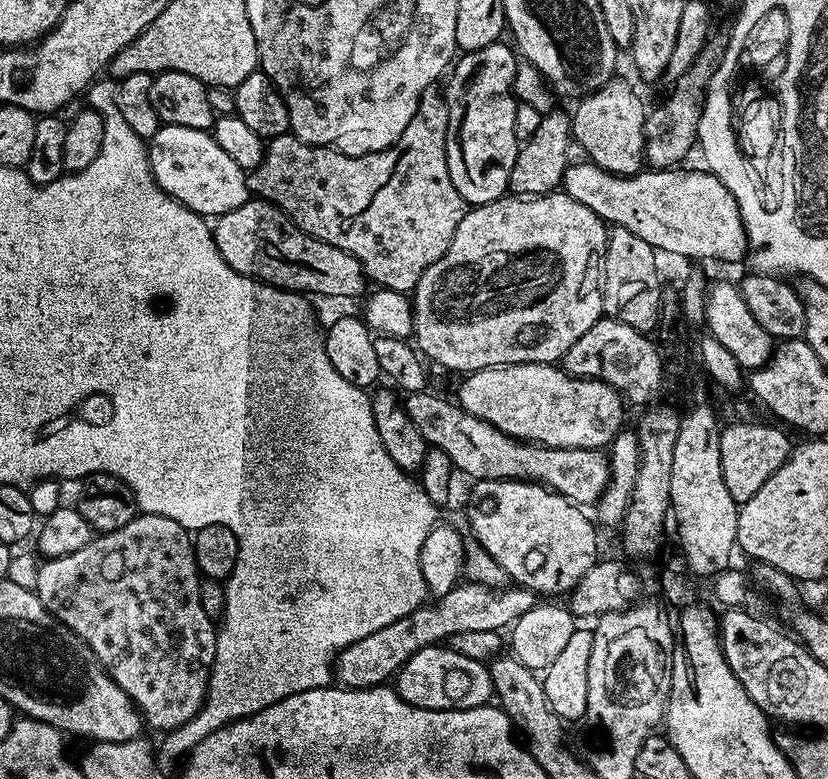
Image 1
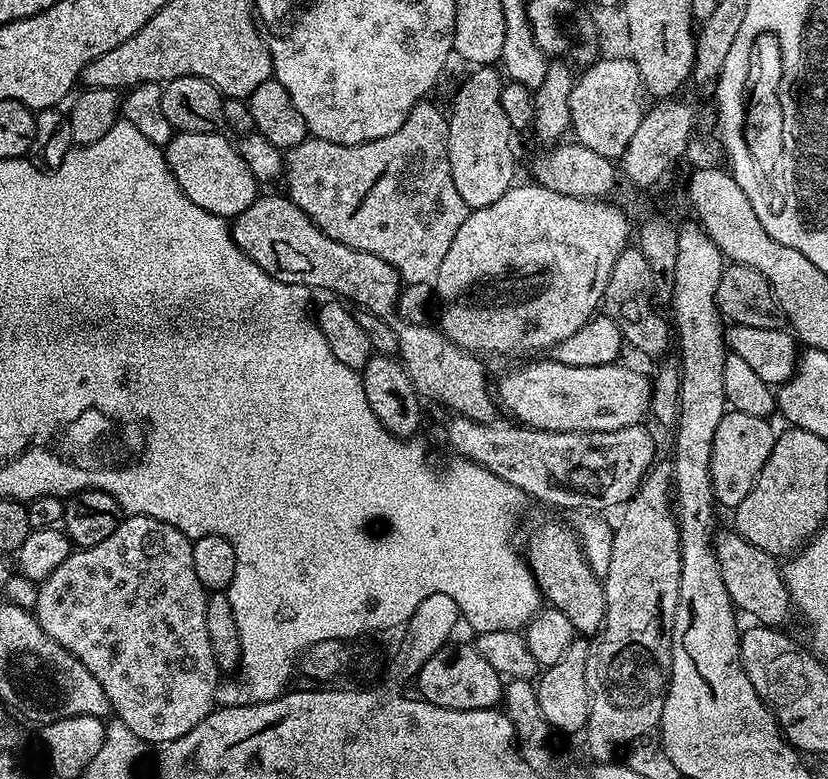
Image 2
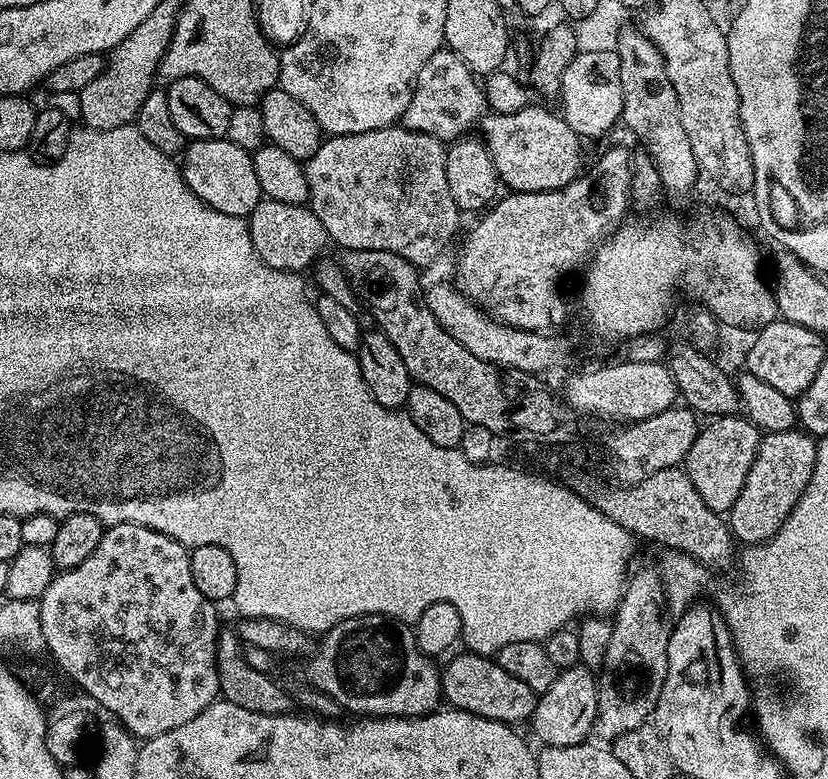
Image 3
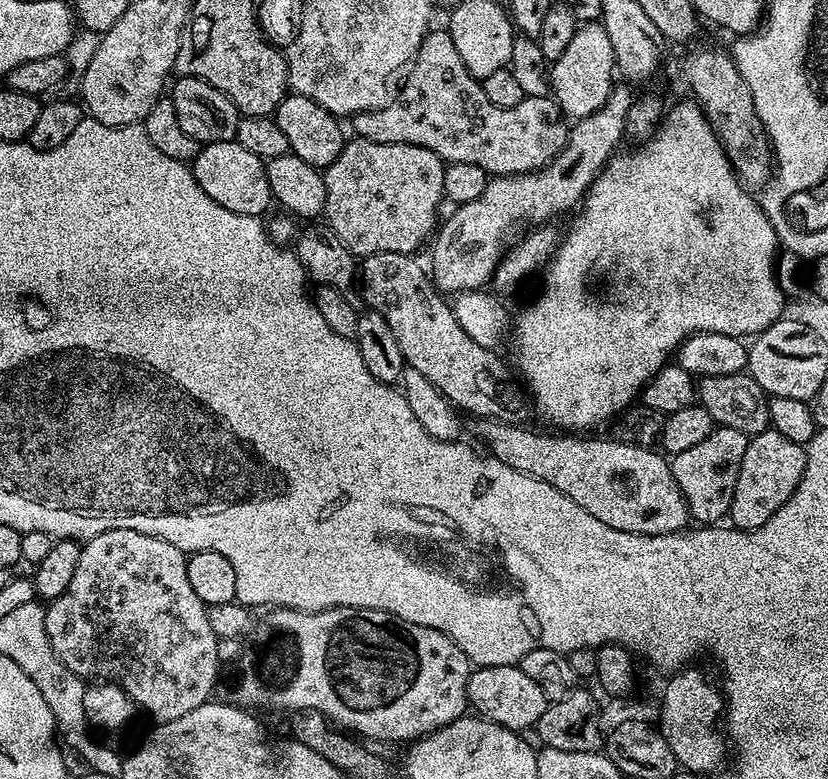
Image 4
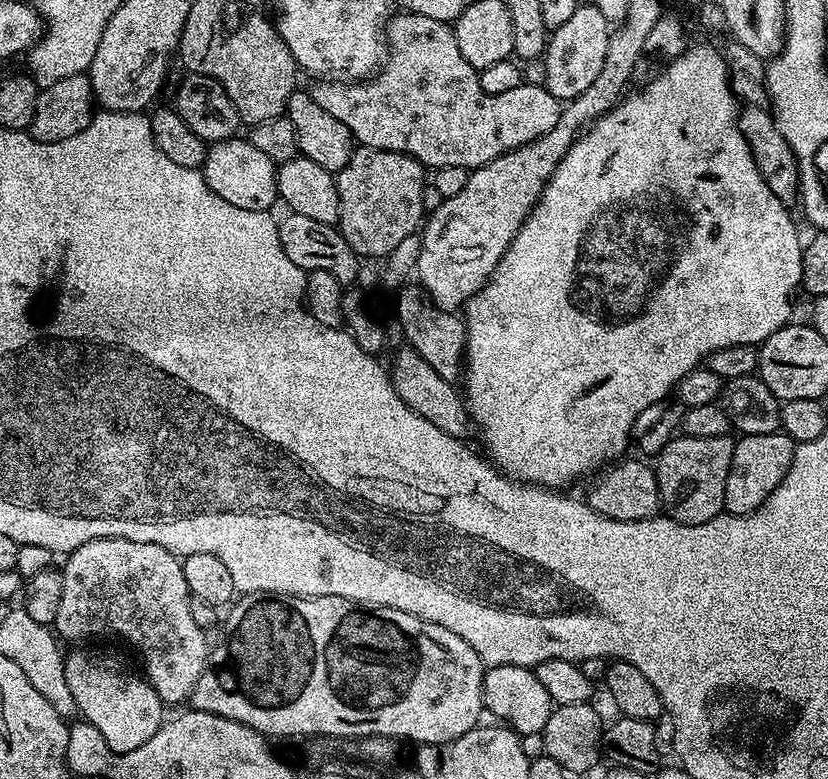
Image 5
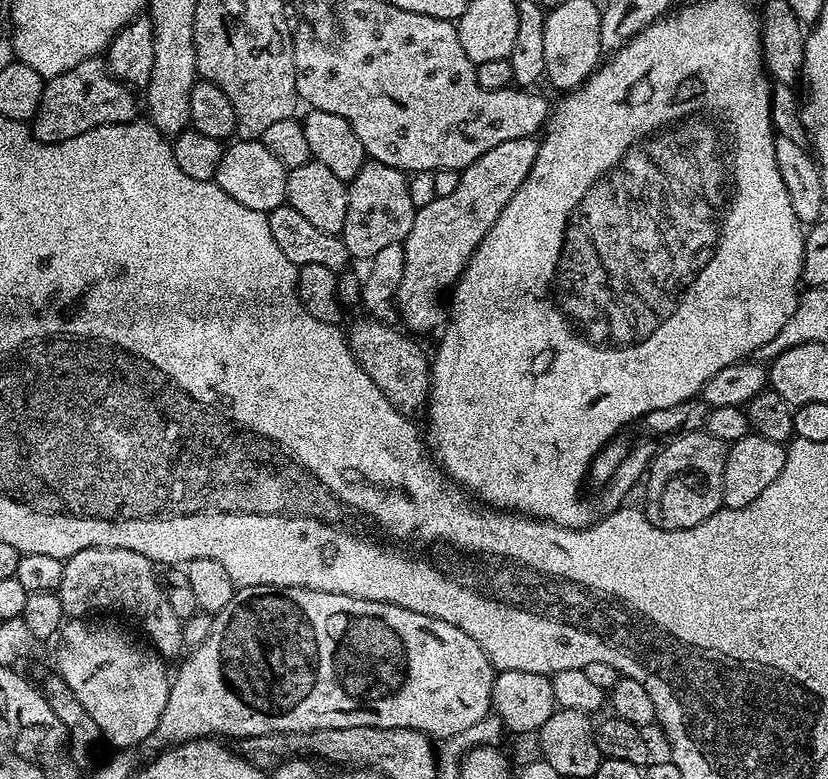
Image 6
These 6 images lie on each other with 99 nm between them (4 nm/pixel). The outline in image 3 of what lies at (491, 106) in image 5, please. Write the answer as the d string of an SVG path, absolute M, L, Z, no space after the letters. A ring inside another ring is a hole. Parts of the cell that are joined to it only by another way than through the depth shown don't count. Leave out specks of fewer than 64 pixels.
M441 50L434 53L422 66L412 90L408 108L403 114L403 127L430 134L442 142L455 142L467 137L468 132L489 111L484 100L484 89L475 72L470 71L466 62L452 52ZM529 106L518 110L518 114L492 114L489 115L489 120L484 124L484 136L482 135L483 143L487 144L488 152L492 155L492 161L496 167L496 174L501 185L505 184L505 189L513 192L559 192L560 189L570 183L571 180L577 179L581 175L580 169L580 144L582 144L581 137L576 135L574 130L570 130L570 126L564 121L563 115L551 112L548 108L535 108Z

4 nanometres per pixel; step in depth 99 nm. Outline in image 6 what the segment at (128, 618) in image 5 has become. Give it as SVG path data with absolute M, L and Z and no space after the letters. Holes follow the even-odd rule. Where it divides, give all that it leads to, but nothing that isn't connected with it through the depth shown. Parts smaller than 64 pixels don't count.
M87 548L78 550L69 560L64 561L62 570L62 582L59 586L60 601L64 607L64 615L68 618L88 618L92 612L121 612L124 616L136 620L136 624L145 632L147 643L155 648L161 656L171 658L179 657L180 651L185 651L183 640L184 625L178 618L174 606L170 606L165 585L160 585L156 577L157 565L150 558L138 554L134 550L122 550L121 548Z

